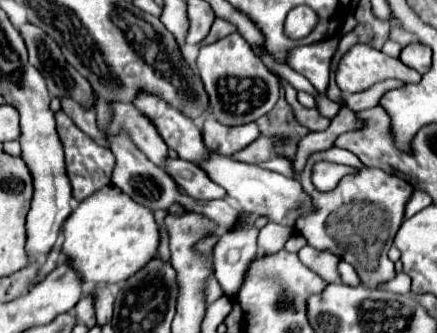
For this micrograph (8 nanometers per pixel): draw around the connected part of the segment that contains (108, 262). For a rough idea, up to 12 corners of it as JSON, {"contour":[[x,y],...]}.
{"contour":[[114,185],[66,219],[86,283],[120,283],[160,245],[154,213]]}

